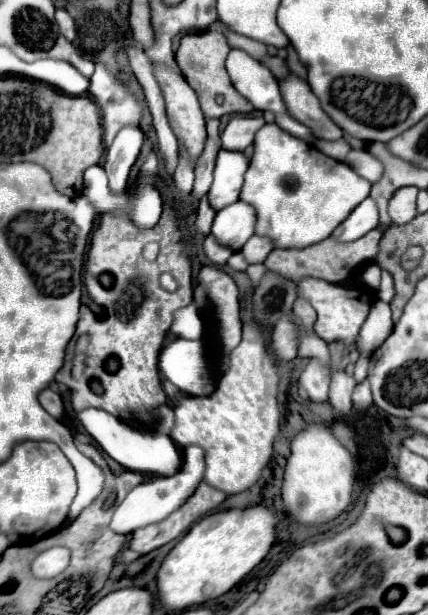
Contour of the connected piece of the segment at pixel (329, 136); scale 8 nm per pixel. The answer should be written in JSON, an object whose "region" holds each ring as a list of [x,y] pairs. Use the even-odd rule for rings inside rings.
{"region":[[[290,72],[278,84],[280,84],[280,92],[282,92],[282,100],[286,104],[286,110],[292,118],[296,118],[302,124],[306,124],[308,128],[312,128],[316,138],[322,138],[322,140],[340,140],[342,138],[342,130],[324,114],[318,98],[310,90],[308,82],[304,82],[300,76]]]}

